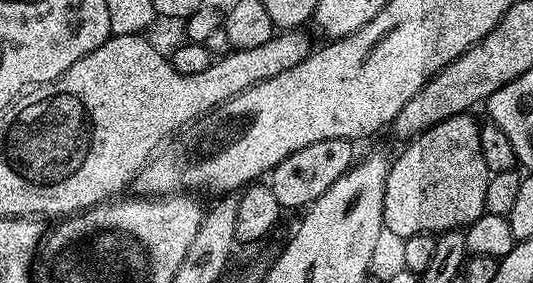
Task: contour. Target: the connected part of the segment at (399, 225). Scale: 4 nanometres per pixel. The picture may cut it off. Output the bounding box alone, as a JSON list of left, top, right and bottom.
[383,114,488,238]

